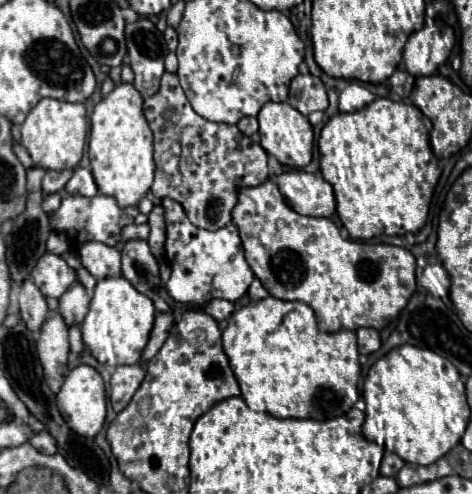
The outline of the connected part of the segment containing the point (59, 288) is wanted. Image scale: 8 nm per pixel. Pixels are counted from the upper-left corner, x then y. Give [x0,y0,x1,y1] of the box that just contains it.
[31,253,77,297]

